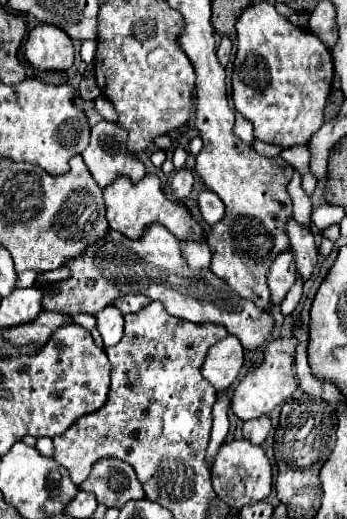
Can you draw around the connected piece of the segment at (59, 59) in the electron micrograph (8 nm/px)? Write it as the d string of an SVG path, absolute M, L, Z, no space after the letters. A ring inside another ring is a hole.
M37 25L25 41L27 61L41 71L67 71L73 67L75 49L67 33L53 25Z

